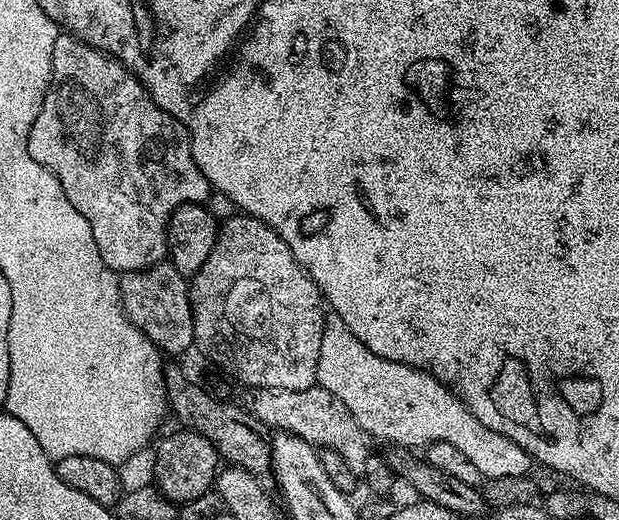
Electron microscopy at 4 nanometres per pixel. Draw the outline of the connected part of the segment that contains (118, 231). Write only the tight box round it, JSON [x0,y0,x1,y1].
[29,32,212,275]

